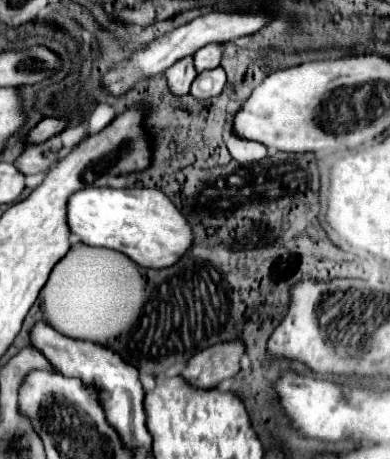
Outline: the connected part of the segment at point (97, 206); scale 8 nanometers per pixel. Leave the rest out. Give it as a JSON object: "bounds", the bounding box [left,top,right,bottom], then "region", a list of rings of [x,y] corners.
{"bounds":[67,187,193,269],"region":[[[85,187],[69,197],[67,225],[71,235],[81,239],[81,243],[121,251],[137,265],[153,269],[177,263],[193,241],[187,219],[159,189]]]}

